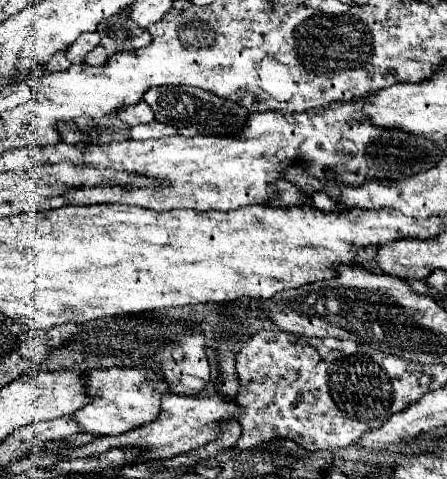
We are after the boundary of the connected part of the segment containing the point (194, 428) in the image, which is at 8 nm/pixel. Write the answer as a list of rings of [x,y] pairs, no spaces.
[[[166,394],[162,398],[162,408],[160,416],[146,424],[140,426],[138,430],[130,430],[120,436],[112,436],[112,444],[116,448],[126,448],[126,446],[138,446],[146,450],[148,456],[138,458],[140,462],[156,460],[156,458],[168,458],[168,456],[178,456],[196,448],[202,448],[204,444],[216,440],[222,432],[222,422],[230,420],[240,420],[240,410],[234,398],[224,398],[220,394],[212,396],[176,396],[176,394]]]

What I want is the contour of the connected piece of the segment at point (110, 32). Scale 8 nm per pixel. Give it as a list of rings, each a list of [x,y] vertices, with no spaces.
[[[120,16],[114,18],[114,28],[100,30],[100,44],[94,48],[94,54],[86,56],[86,64],[90,66],[102,66],[110,54],[114,52],[130,52],[138,48],[150,46],[152,38],[148,30],[142,30],[140,26],[134,26],[130,18]]]

